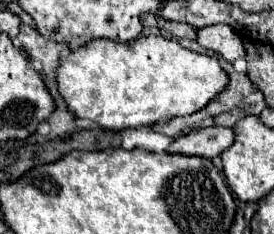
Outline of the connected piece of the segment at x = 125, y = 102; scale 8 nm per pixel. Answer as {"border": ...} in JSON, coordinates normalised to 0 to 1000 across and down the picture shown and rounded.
{"border":[[[507,154],[464,188],[412,171],[303,188],[223,248],[201,342],[274,504],[339,513],[412,564],[704,487],[828,368],[828,316],[785,239],[697,222],[588,154]]]}

